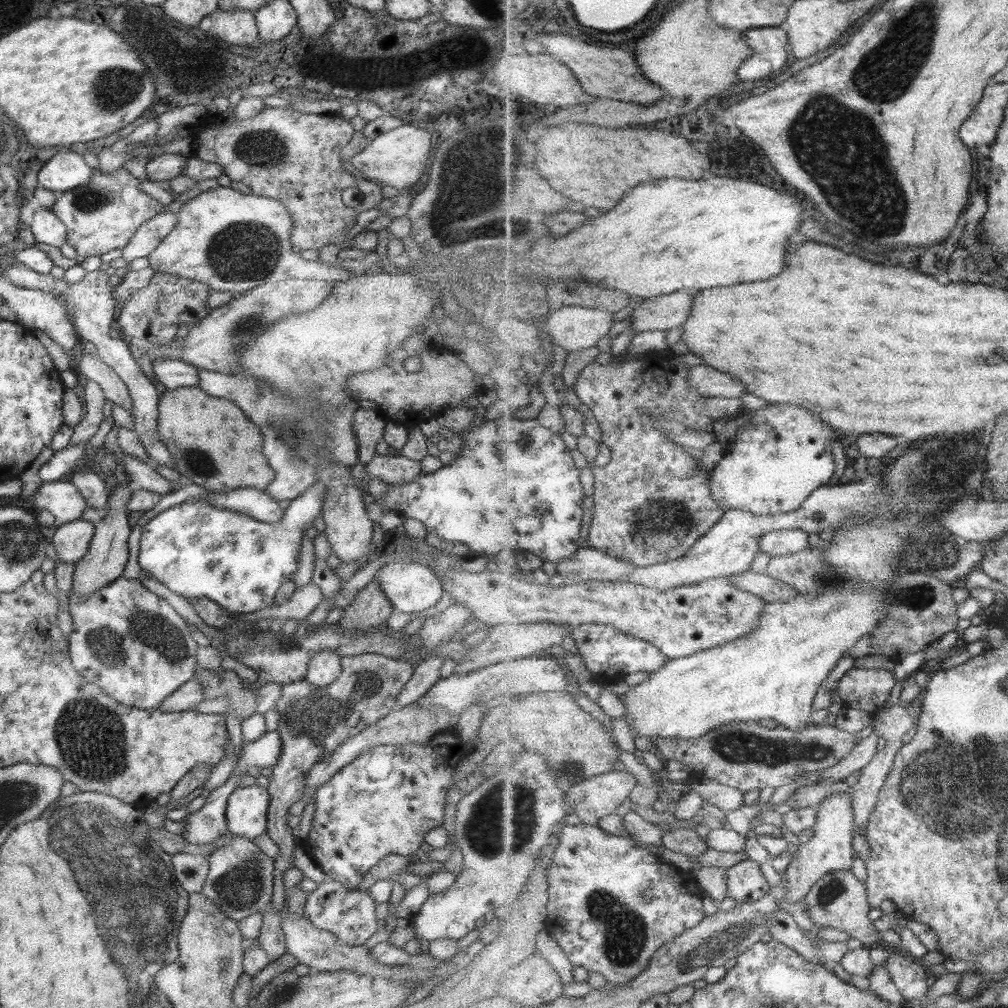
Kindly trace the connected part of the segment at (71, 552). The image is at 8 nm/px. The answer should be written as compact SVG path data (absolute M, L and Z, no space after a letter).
M82 519L56 527L55 534L49 543L55 549L60 562L76 563L88 550L89 542L94 534L94 524Z

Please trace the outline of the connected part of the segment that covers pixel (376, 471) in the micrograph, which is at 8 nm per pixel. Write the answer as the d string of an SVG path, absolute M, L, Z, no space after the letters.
M390 453L385 456L373 455L371 460L363 465L363 471L368 479L377 478L393 487L411 483L413 479L417 479L417 475L422 474L418 461Z

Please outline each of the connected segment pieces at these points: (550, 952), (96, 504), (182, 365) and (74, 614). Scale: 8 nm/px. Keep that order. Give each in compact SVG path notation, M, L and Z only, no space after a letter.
M548 928L539 933L536 947L539 954L555 968L564 984L573 982L574 965Z
M75 469L68 475L67 479L83 497L87 503L87 508L103 509L106 507L108 490L93 470Z
M157 357L152 360L152 373L165 390L175 390L183 386L191 387L197 384L197 371L195 367L179 359L162 359Z
M123 576L117 577L113 582L101 587L93 594L83 595L82 597L71 596L73 590L71 588L68 597L67 608L69 609L69 615L72 619L72 631L68 632L66 641L68 642L68 651L70 654L70 661L74 666L74 669L79 673L79 676L85 678L87 682L97 685L105 694L108 694L115 702L129 707L135 707L137 709L157 709L159 704L169 696L169 694L175 692L184 682L194 678L194 672L196 672L195 654L197 652L197 643L191 639L189 631L187 631L186 622L183 618L179 617L165 599L157 597L154 593L151 593L137 579L128 579Z

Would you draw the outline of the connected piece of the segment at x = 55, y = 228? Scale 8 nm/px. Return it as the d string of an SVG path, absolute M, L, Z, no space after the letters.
M37 209L31 218L29 230L35 243L46 244L59 249L66 243L66 228L59 219L47 209Z

